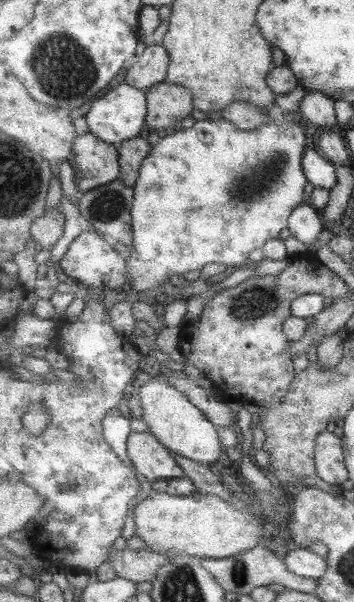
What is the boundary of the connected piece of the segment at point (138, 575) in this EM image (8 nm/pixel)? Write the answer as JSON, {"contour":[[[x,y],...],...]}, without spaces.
{"contour":[[[128,548],[123,551],[113,549],[108,560],[117,576],[136,583],[153,583],[157,579],[158,571],[171,562],[169,555],[163,552],[152,552],[149,549],[136,552]]]}

